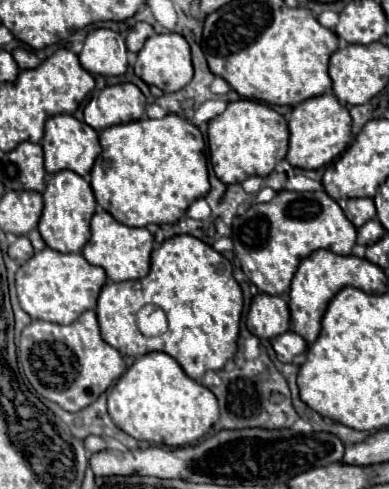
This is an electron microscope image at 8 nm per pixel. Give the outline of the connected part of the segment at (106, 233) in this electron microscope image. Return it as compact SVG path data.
M95 212L91 218L91 238L81 254L89 264L103 268L113 282L123 282L143 278L149 272L151 250L153 236L147 228L129 228L117 222L109 212Z

